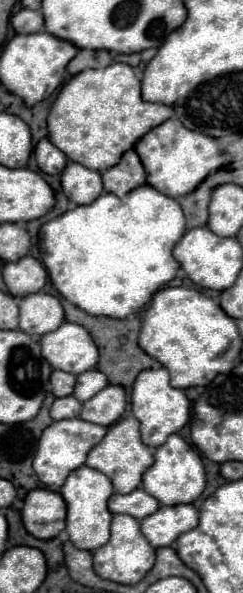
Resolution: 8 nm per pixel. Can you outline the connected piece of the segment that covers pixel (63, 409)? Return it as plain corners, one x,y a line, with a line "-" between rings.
72,395
68,397
60,397
54,401
52,409
50,409
50,415
54,421
58,419
74,419
80,415
80,409
82,409
82,403
78,399
74,399

